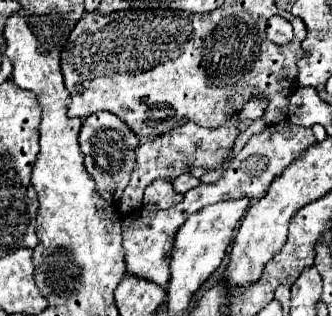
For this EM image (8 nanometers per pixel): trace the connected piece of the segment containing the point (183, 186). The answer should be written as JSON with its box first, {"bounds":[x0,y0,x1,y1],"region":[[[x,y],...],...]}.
{"bounds":[172,173,200,193],"region":[[[184,173],[184,175],[180,175],[180,177],[176,177],[176,179],[172,181],[172,187],[174,187],[178,193],[186,193],[188,189],[192,189],[192,187],[196,187],[196,185],[200,185],[200,179],[192,177],[190,173]]]}

